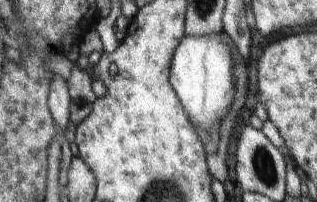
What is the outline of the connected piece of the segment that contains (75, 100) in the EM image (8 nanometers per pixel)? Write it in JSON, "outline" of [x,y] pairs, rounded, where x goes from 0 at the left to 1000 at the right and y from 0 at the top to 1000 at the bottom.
{"outline":[[[233,307],[211,426],[221,465],[221,579],[240,624],[284,569],[297,530],[306,480],[290,450],[290,406],[278,347],[259,342]]]}

